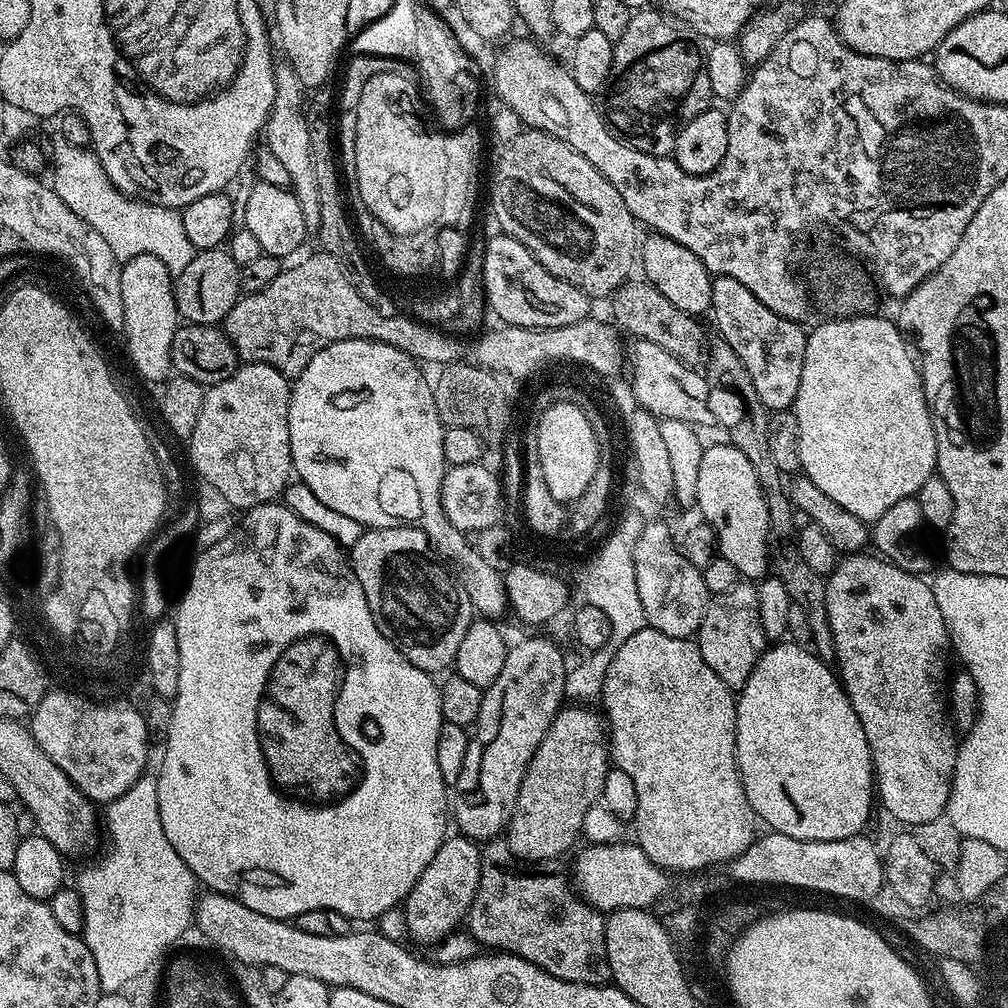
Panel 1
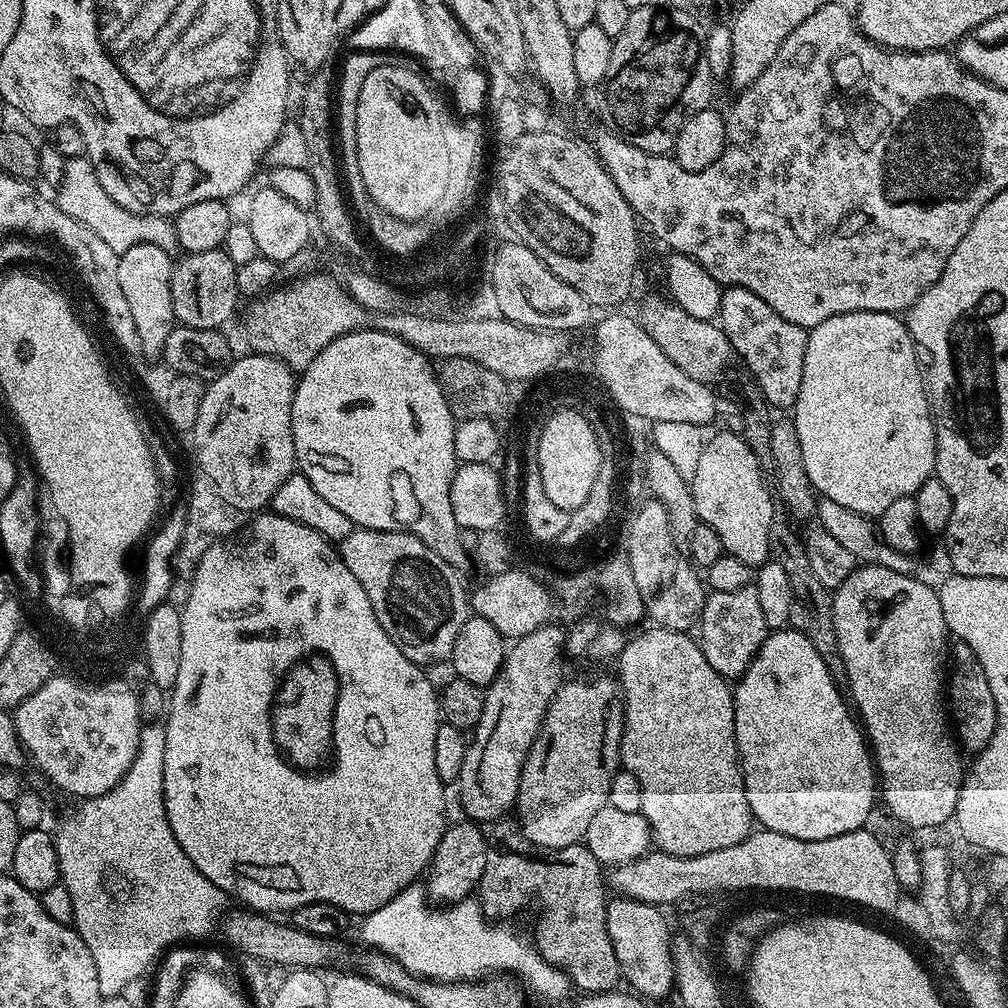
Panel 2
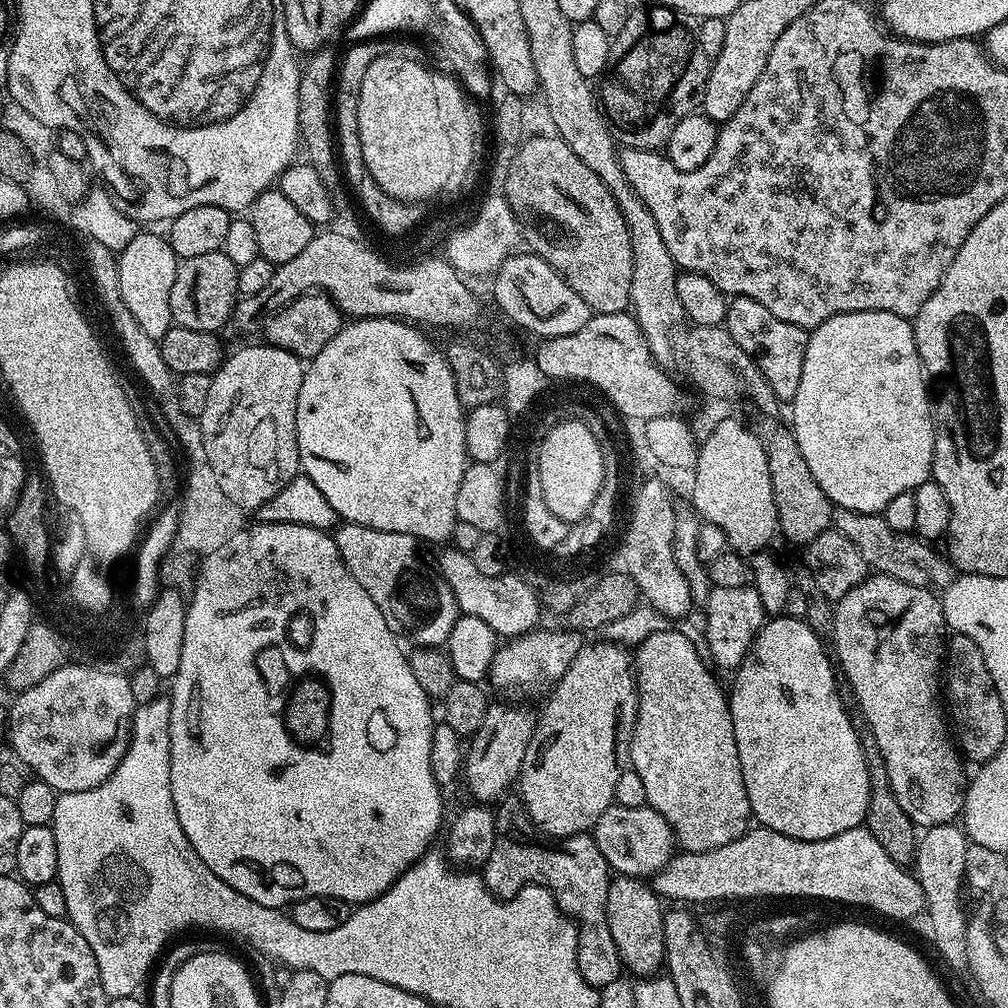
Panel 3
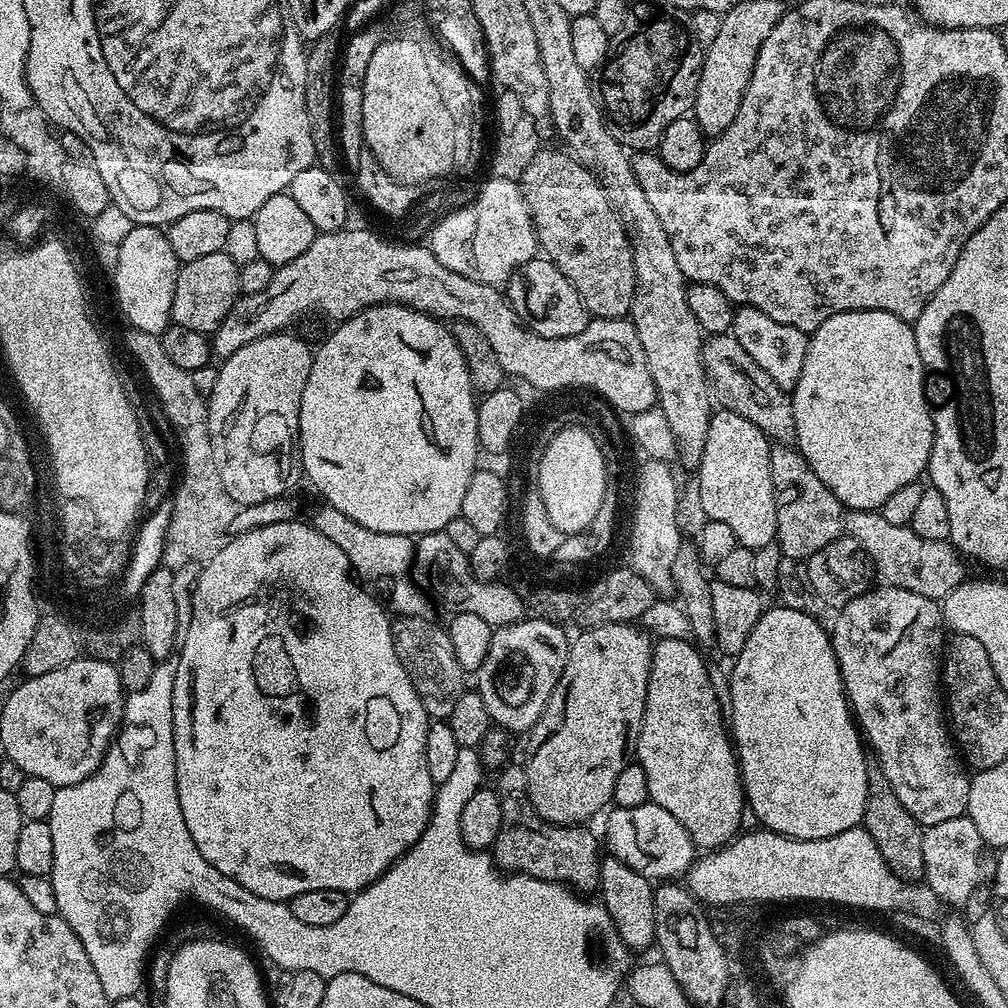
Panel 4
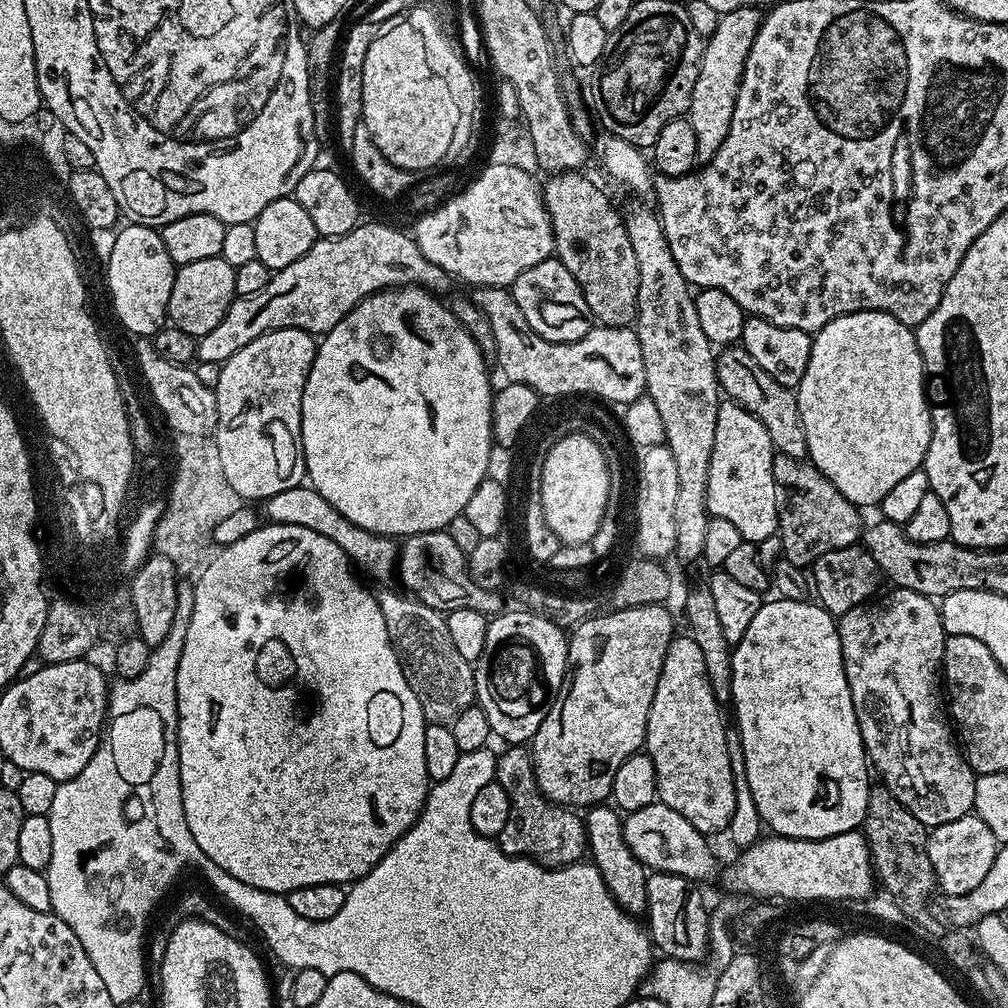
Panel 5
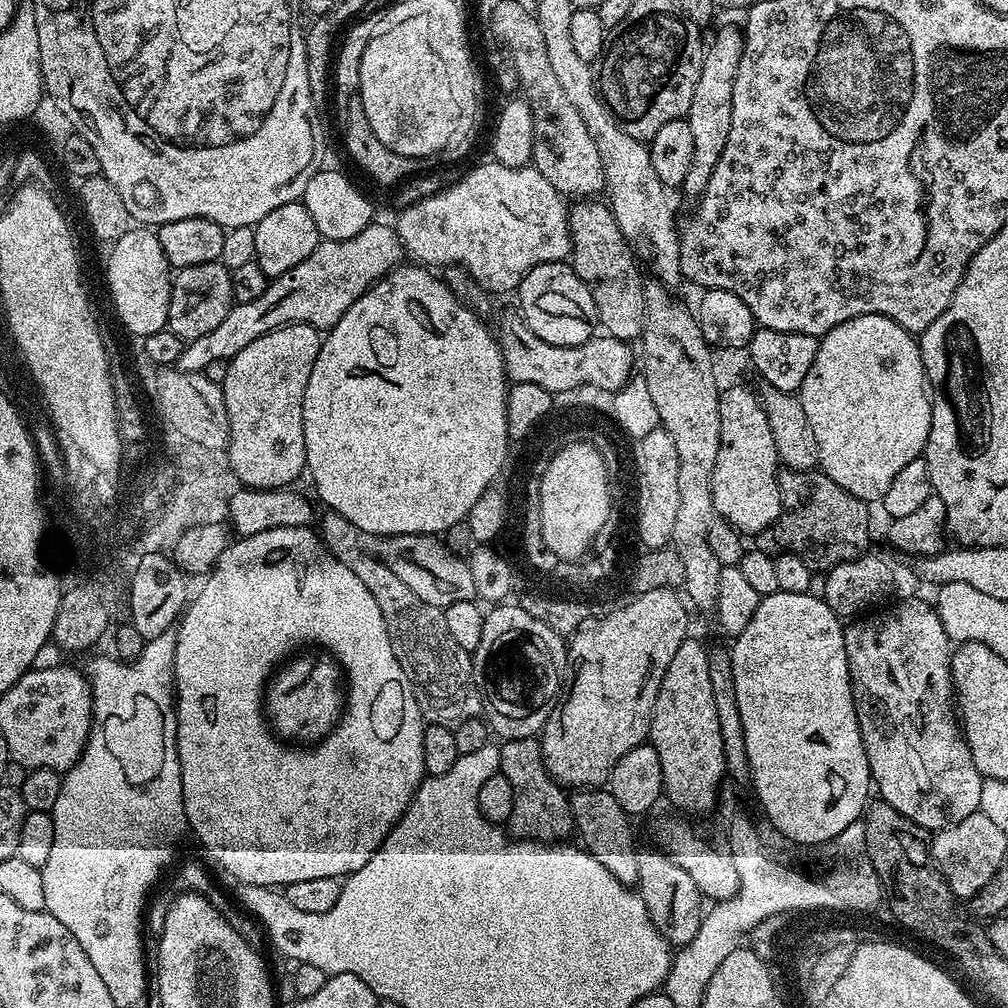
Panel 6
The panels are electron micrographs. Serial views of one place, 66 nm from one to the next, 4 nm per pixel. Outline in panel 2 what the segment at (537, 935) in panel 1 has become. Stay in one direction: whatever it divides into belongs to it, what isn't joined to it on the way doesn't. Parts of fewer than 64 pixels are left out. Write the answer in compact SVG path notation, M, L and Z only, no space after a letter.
M584 843L571 844L565 848L545 851L540 856L527 856L524 852L515 852L512 848L489 847L486 854L486 870L478 885L478 899L485 917L508 918L520 912L531 900L541 908L540 917L536 920L534 947L542 954L546 962L555 968L561 968L573 985L576 984L584 994L594 992L611 992L621 983L622 977L618 966L618 957L614 955L614 942L610 942L610 930L606 930L606 910L609 897L606 892L606 876L602 865L594 854L590 854Z

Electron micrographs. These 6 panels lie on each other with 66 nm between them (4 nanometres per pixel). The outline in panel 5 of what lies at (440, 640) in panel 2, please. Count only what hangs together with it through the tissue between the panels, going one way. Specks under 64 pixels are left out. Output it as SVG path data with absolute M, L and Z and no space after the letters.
M311 486L291 488L282 490L282 494L274 494L269 500L263 501L262 516L265 521L274 524L306 526L318 534L326 534L326 538L338 542L338 546L348 553L349 561L361 573L364 571L366 575L373 576L376 580L386 579L391 572L393 575L397 567L398 544L395 539L380 536L377 532L352 524L345 516L338 514L338 510L334 510L334 506L330 506L330 502L326 502L326 498L322 498L322 494L318 494Z

